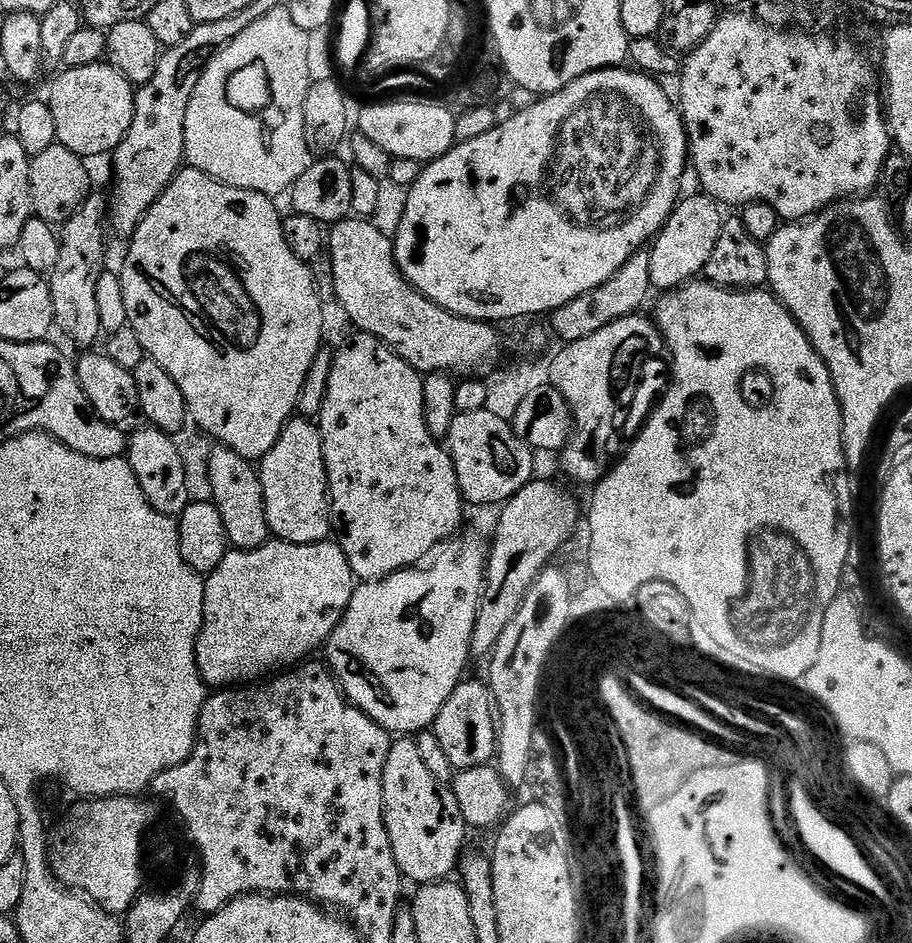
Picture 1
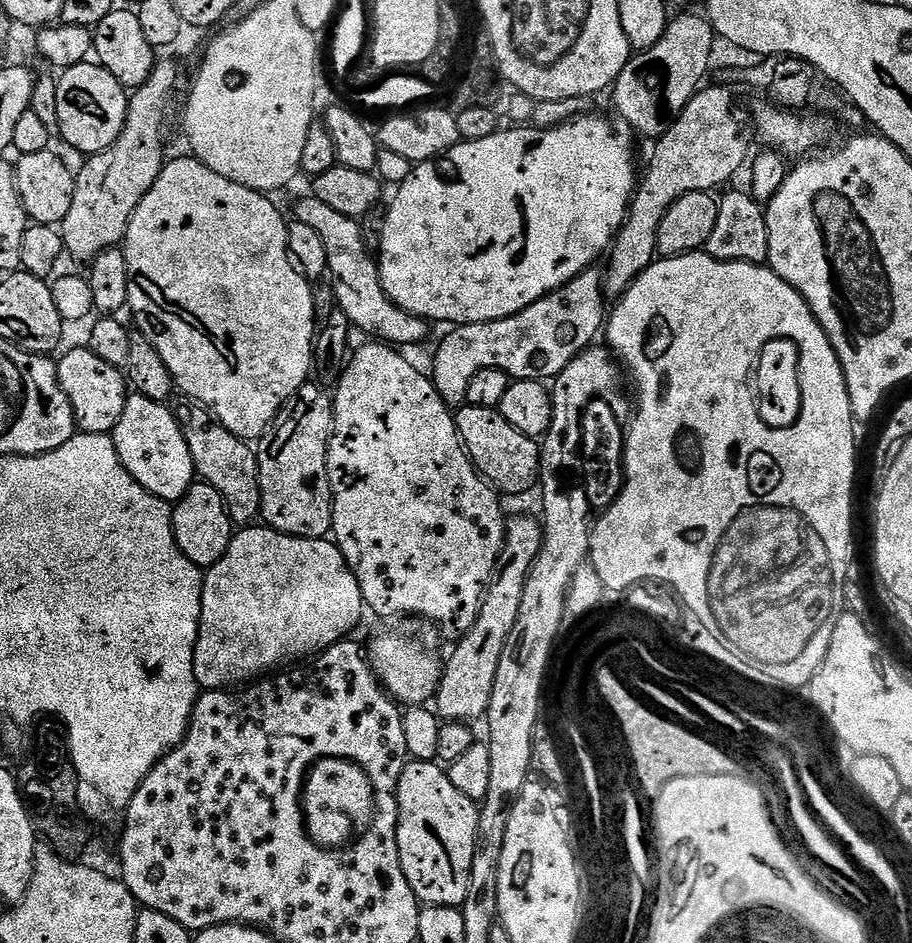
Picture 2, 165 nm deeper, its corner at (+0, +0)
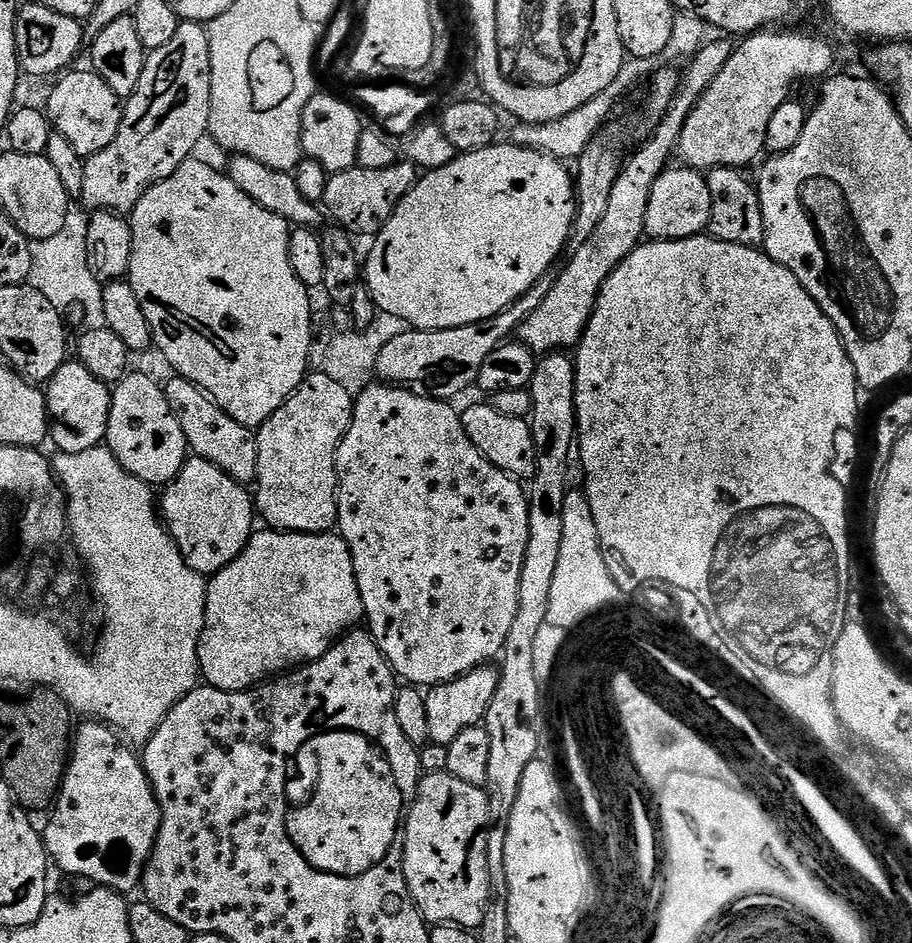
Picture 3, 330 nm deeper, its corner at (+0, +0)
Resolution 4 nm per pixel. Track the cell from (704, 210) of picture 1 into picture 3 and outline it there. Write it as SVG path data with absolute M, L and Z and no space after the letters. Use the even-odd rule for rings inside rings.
M669 166L650 190L644 235L648 240L685 240L701 235L710 222L710 186L707 175L695 168Z

